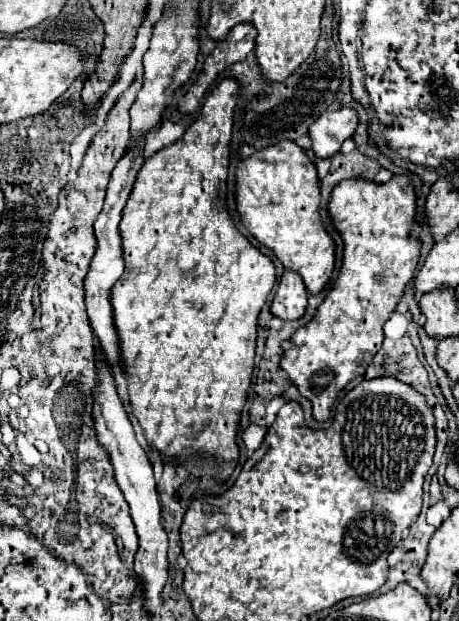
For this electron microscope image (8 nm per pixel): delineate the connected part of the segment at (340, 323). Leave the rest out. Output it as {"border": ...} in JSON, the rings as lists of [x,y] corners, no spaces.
{"border":[[[393,176],[387,184],[373,184],[367,180],[343,180],[333,188],[329,200],[329,216],[333,228],[343,238],[343,262],[339,276],[333,280],[329,294],[319,304],[311,322],[301,326],[291,336],[291,350],[287,348],[281,356],[279,366],[289,374],[289,380],[297,386],[299,394],[311,402],[313,418],[325,422],[331,406],[347,382],[365,374],[373,356],[379,352],[383,342],[383,324],[393,314],[405,286],[413,280],[419,262],[419,240],[411,234],[421,232],[421,224],[415,218],[415,190],[407,176]]]}

